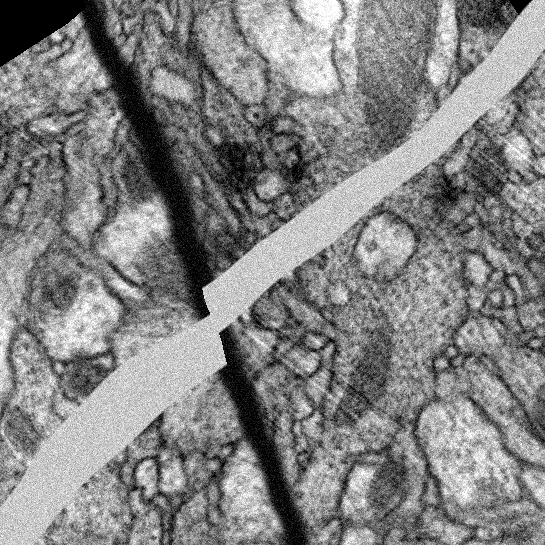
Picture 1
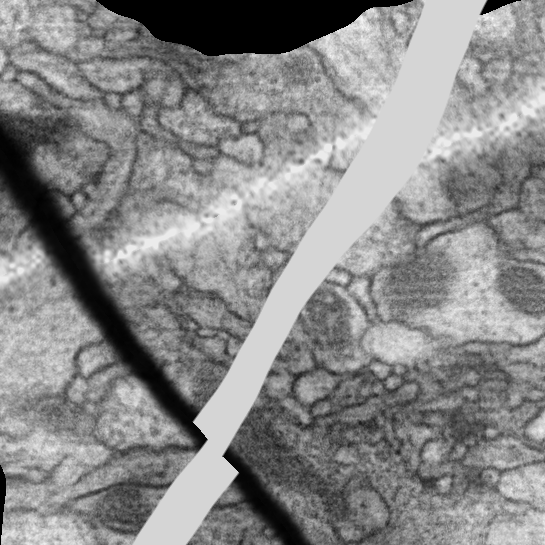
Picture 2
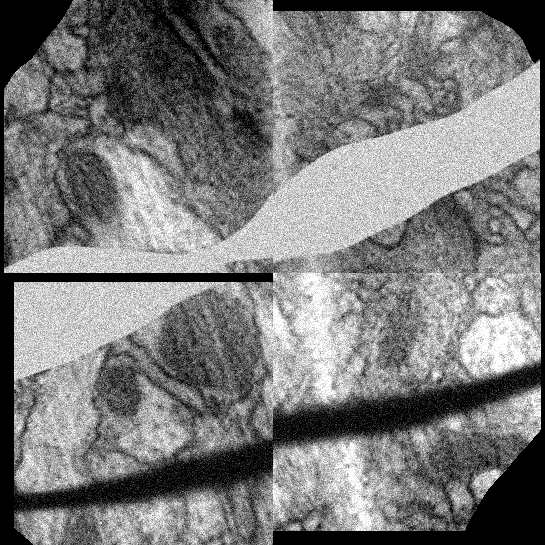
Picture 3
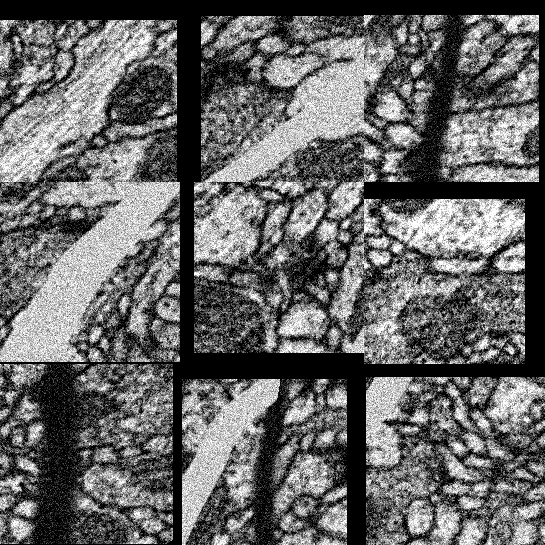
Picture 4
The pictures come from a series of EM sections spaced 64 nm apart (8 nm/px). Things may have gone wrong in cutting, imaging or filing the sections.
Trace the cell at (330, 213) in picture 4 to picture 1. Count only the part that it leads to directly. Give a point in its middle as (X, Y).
(174, 480)

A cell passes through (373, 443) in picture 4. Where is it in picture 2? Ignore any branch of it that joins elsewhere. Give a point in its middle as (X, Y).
(531, 538)

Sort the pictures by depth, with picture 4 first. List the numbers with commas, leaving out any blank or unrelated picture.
4, 3, 1, 2

